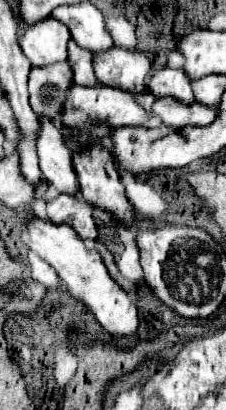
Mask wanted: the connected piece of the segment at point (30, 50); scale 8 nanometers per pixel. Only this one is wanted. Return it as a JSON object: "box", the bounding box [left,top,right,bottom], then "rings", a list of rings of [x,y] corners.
{"box":[18,19,70,67],"rings":[[[42,19],[26,29],[18,39],[26,59],[34,67],[42,67],[56,61],[66,61],[66,43],[70,41],[68,29],[54,19]]]}

